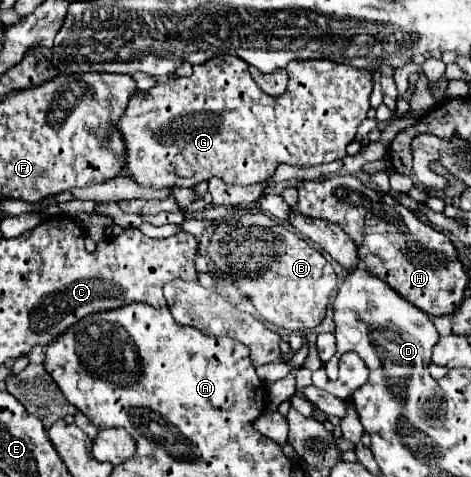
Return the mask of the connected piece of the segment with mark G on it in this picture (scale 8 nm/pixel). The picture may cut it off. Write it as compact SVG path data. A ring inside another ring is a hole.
M219 55L215 59L209 59L203 65L195 65L191 77L177 77L177 79L171 79L167 83L157 83L147 93L139 91L139 93L135 93L131 97L129 107L125 109L125 113L119 119L119 133L123 135L123 141L125 141L125 147L127 147L127 159L125 159L127 175L135 183L139 183L141 187L147 187L147 189L195 187L203 179L209 181L211 177L221 177L229 185L253 185L253 183L261 183L261 181L269 179L275 173L279 163L309 167L309 165L321 165L321 163L331 163L331 161L343 159L345 157L345 147L355 139L357 127L367 117L371 89L373 89L373 75L367 69L355 69L355 67L339 65L339 63L333 63L333 61L327 61L327 59L311 59L311 61L289 63L289 85L287 85L287 91L283 95L279 95L279 97L269 97L267 93L263 93L257 87L257 83L253 81L253 77L249 73L249 65L243 59L233 57L233 55Z

